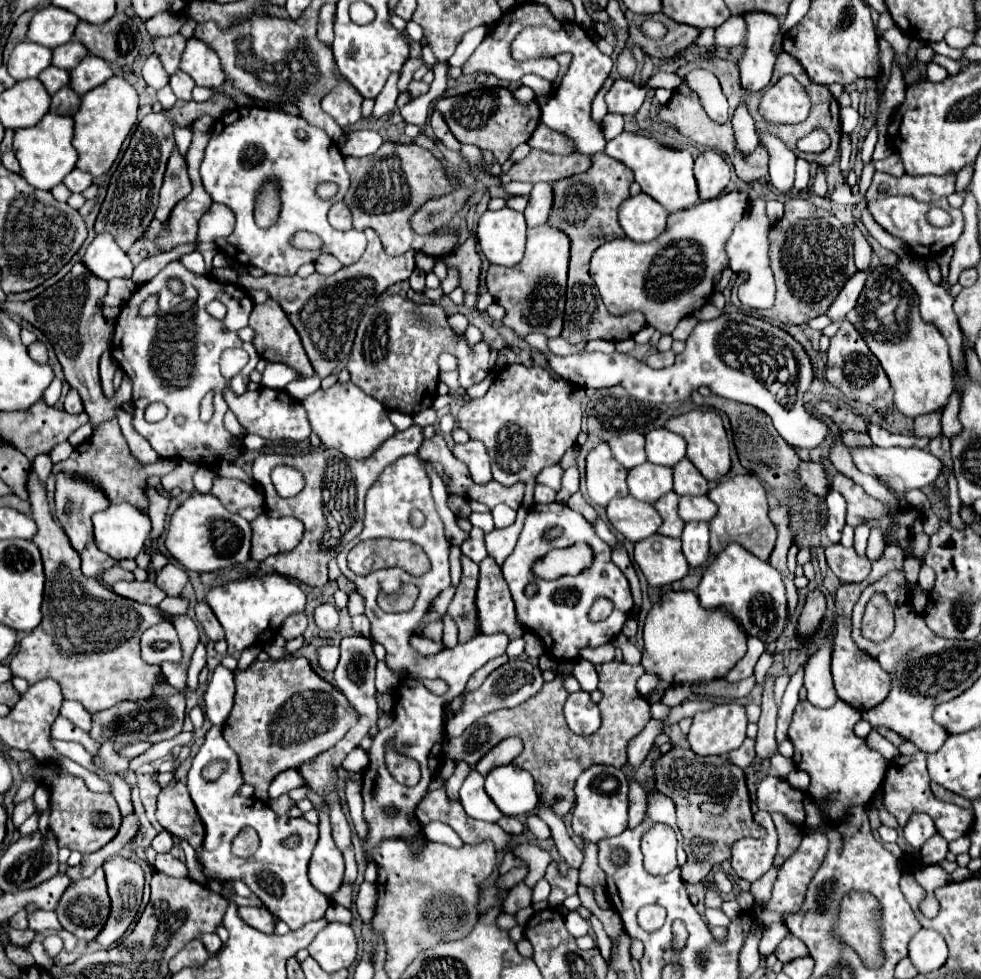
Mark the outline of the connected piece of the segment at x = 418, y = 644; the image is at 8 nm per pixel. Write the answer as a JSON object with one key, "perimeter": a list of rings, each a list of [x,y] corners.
{"perimeter":[[[415,634],[413,638],[411,638],[411,644],[413,644],[413,648],[419,652],[419,654],[437,654],[437,652],[441,652],[445,646],[443,646],[443,642],[439,640],[431,640],[431,638],[427,638],[427,636],[421,636],[421,634]]]}

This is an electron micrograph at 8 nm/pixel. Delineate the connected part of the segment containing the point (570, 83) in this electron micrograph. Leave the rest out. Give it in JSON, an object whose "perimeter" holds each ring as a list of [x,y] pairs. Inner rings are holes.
{"perimeter":[[[565,22],[561,24],[559,30],[551,30],[549,26],[527,26],[515,36],[511,44],[511,56],[515,60],[527,60],[527,56],[533,58],[533,56],[543,56],[543,54],[555,56],[559,52],[569,52],[573,60],[567,70],[567,76],[563,76],[567,80],[563,80],[557,92],[553,92],[547,106],[541,106],[541,122],[553,130],[565,132],[571,140],[575,140],[575,146],[581,154],[601,152],[607,142],[605,142],[601,126],[591,118],[591,102],[595,94],[599,92],[599,88],[603,86],[605,78],[611,74],[613,60],[597,48],[591,36],[577,22]],[[565,88],[569,92],[565,92]]]}

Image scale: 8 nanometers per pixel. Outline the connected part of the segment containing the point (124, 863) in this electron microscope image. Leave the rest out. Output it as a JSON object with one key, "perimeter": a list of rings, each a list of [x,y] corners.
{"perimeter":[[[107,860],[103,864],[103,870],[111,896],[111,916],[107,918],[107,924],[103,926],[103,932],[99,932],[95,942],[107,948],[123,938],[123,934],[135,920],[143,898],[145,872],[139,864],[133,864],[129,860]]]}

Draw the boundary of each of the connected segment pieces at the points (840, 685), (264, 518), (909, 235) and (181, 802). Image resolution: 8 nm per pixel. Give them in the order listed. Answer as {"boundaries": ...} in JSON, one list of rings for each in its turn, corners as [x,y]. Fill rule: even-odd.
{"boundaries":[[[[863,582],[843,584],[835,594],[837,630],[835,630],[833,662],[831,662],[833,684],[835,684],[835,690],[837,690],[837,696],[859,712],[867,712],[867,710],[879,706],[891,690],[891,676],[881,668],[881,664],[875,658],[871,658],[871,656],[867,656],[867,652],[859,650],[857,644],[853,642],[853,638],[851,638],[851,612],[853,612],[853,606],[857,604],[857,600],[859,600],[859,596],[865,588],[867,586],[863,586]]],[[[259,514],[253,522],[253,542],[251,542],[251,558],[253,560],[265,560],[267,556],[275,556],[281,552],[287,552],[295,548],[303,536],[304,526],[295,518],[271,518],[269,514]]],[[[887,196],[883,200],[869,202],[869,210],[871,210],[875,222],[883,230],[887,230],[891,236],[901,238],[909,246],[909,250],[915,252],[915,256],[927,256],[925,250],[929,250],[937,242],[939,242],[939,254],[941,254],[941,250],[945,250],[947,246],[951,246],[961,236],[961,232],[963,232],[963,214],[961,214],[961,210],[951,208],[949,202],[947,202],[947,198],[935,200],[935,202],[917,202],[913,196]],[[931,206],[941,206],[941,208],[945,208],[945,210],[951,212],[951,216],[953,216],[953,230],[939,230],[939,228],[929,226],[929,222],[927,222],[925,216],[927,216],[927,210]]],[[[201,737],[194,741],[190,757],[173,774],[173,780],[159,792],[157,812],[155,812],[159,824],[167,832],[171,832],[177,838],[185,838],[195,850],[201,850],[205,832],[203,832],[203,822],[195,810],[195,804],[187,792],[187,772],[204,740],[204,737]]]]}

